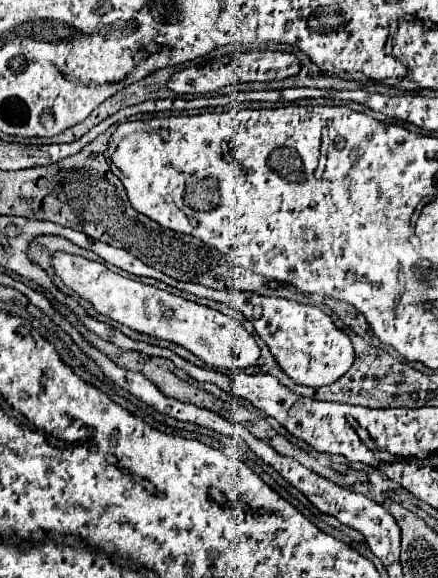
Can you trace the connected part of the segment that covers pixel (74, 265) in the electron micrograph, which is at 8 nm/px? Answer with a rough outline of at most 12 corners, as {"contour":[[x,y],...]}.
{"contour":[[53,253],[99,313],[173,341],[209,367],[245,369],[255,337],[217,309]]}

